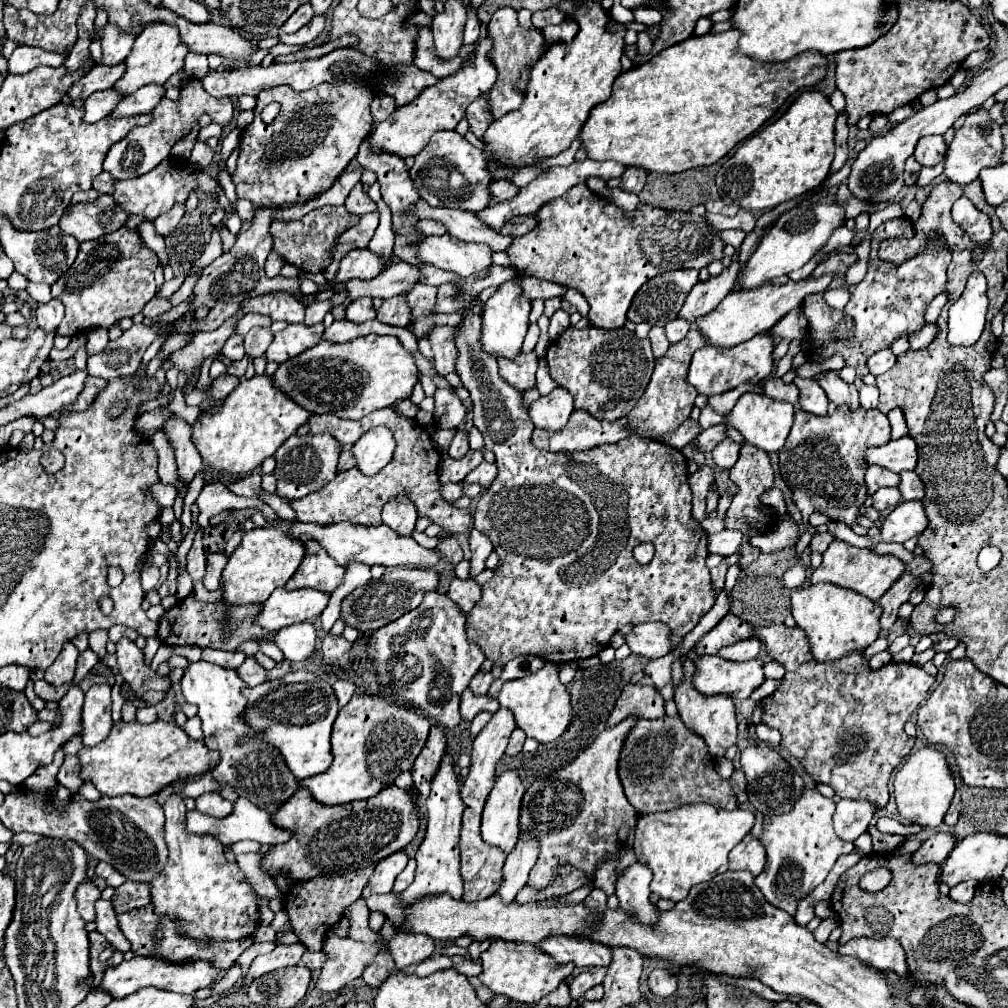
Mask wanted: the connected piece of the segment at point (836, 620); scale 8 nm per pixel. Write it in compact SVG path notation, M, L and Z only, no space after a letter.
M834 583L798 587L792 593L792 615L798 627L806 631L812 655L818 661L836 661L846 653L864 651L872 645L878 639L880 613L878 603L844 587L834 587Z

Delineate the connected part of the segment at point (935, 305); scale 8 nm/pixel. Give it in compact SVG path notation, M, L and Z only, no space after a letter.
M941 293L937 295L932 302L928 305L925 311L926 323L936 323L940 312L943 307L948 303L948 296L946 293Z

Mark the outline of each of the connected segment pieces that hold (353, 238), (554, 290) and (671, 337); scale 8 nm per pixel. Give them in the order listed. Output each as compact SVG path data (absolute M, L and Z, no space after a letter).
M378 211L364 215L358 225L350 227L348 231L344 231L344 233L338 237L338 243L354 243L354 245L360 247L360 249L362 249L362 247L368 247L368 243L370 243L370 239L372 239L374 231L376 231L376 227L378 227L378 217L380 217Z
M520 277L520 281L522 281L524 295L528 299L552 299L552 297L564 297L566 293L564 285L552 281L544 281L536 277Z
M676 317L676 319L670 321L664 329L666 329L666 337L668 337L668 341L670 341L670 343L678 343L678 341L688 333L690 325L688 325L684 319L680 321L680 319Z

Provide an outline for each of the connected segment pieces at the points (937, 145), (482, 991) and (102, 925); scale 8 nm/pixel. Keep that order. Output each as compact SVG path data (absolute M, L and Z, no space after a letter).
M928 135L918 141L914 149L914 159L924 165L924 167L934 167L938 165L946 155L946 145L942 135Z
M470 977L468 981L472 983L472 987L476 989L476 995L478 995L478 997L480 997L484 1003L490 1003L490 1001L496 997L496 995L494 995L494 993L492 993L488 987L484 987L484 985L480 983L480 979L478 979L478 977Z
M104 899L96 901L96 927L114 949L122 953L130 951L130 943L118 927L118 915L114 915L114 907L110 901L104 901Z

